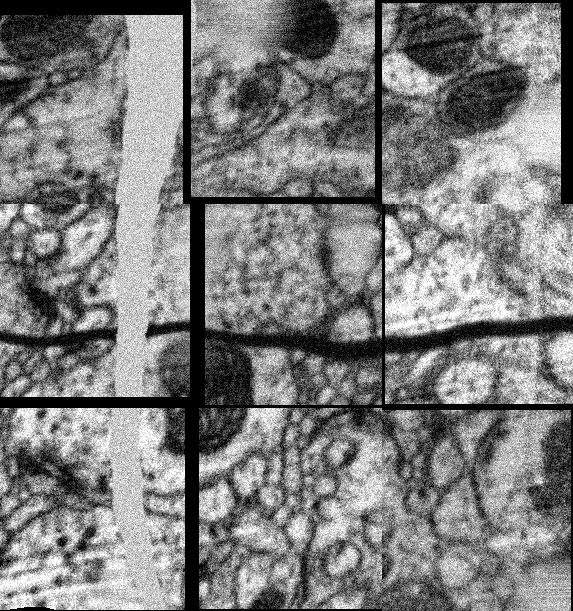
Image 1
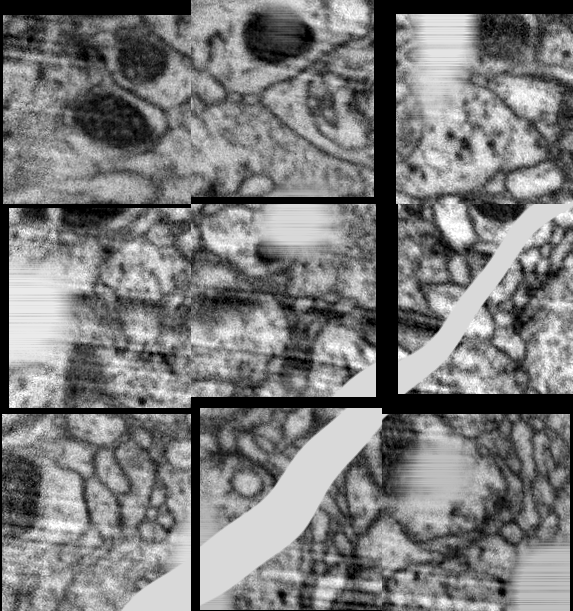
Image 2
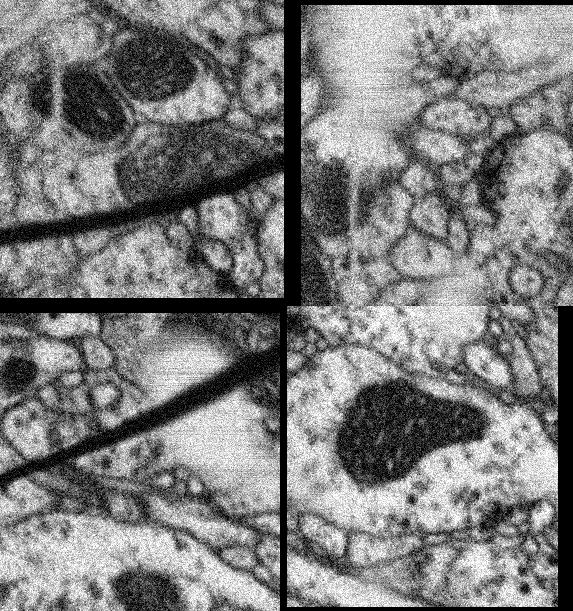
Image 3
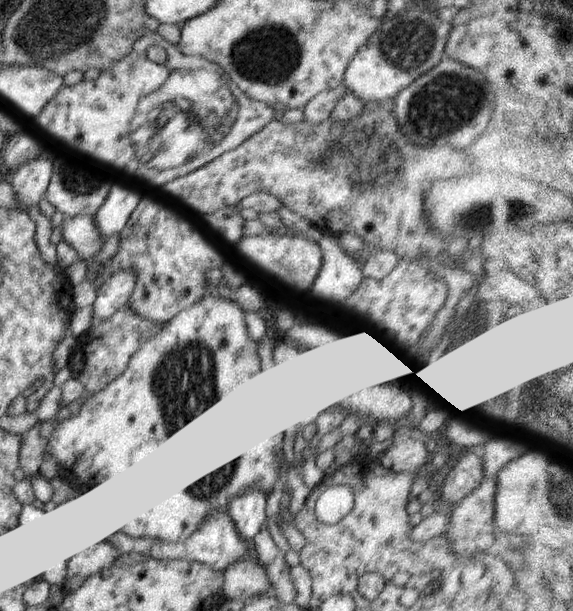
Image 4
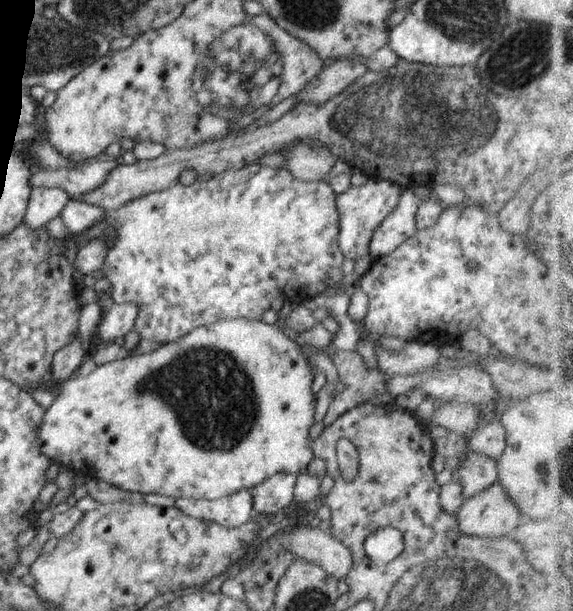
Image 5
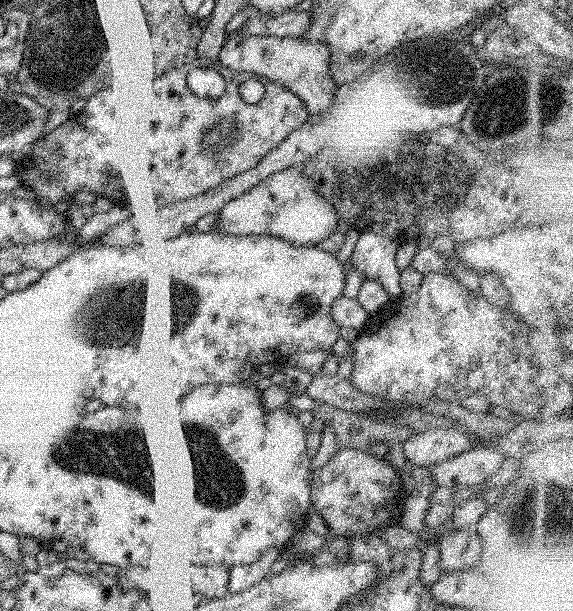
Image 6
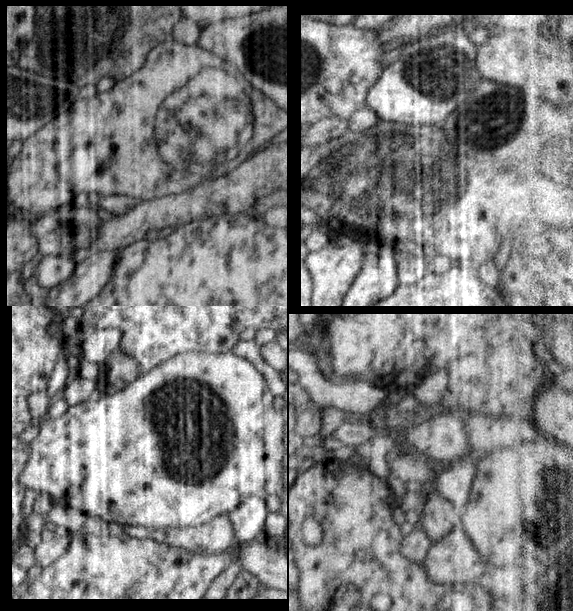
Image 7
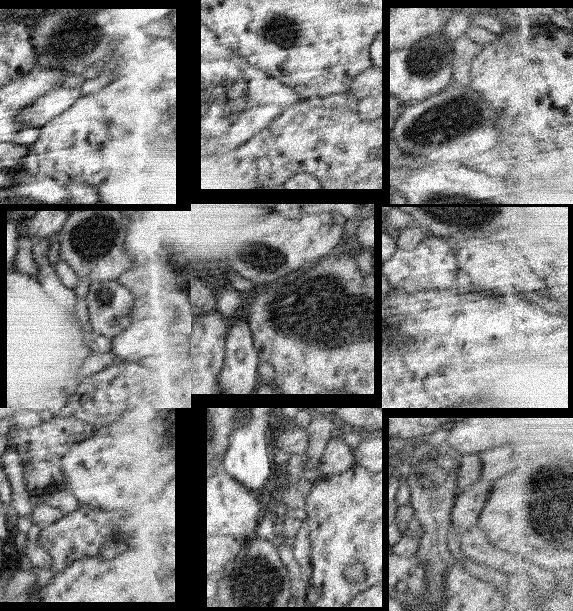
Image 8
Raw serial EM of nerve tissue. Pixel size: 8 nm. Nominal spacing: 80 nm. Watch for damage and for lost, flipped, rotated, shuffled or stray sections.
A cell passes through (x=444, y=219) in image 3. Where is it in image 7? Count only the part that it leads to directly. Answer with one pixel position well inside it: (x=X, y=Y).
(x=439, y=517)

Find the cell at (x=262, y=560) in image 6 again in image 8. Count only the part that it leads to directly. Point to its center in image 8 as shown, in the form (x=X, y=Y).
(x=248, y=460)

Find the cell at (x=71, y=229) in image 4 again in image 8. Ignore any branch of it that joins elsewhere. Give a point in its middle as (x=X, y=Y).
(x=109, y=304)

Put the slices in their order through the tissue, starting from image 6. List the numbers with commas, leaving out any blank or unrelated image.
6, 3, 5, 7, 1, 4, 2, 8

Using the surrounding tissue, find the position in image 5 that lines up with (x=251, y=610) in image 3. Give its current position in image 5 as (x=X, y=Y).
(x=62, y=264)

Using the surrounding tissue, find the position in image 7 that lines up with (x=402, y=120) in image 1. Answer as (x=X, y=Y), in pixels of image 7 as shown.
(x=402, y=147)

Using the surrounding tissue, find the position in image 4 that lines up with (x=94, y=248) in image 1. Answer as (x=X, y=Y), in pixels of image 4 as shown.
(x=111, y=223)

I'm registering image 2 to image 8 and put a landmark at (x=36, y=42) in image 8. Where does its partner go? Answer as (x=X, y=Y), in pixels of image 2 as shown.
(x=523, y=28)

